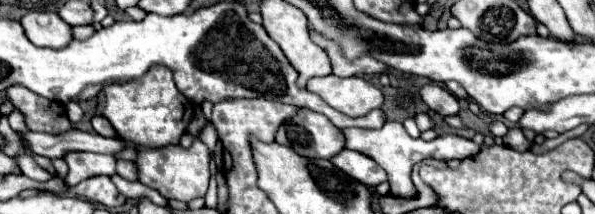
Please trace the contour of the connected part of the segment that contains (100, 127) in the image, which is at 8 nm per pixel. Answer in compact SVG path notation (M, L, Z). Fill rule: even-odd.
M93 116L93 128L95 128L95 132L97 132L97 134L101 134L101 136L117 138L117 134L115 134L113 126L111 126L111 124L109 124L109 120L107 120L107 118L103 118L103 116Z

